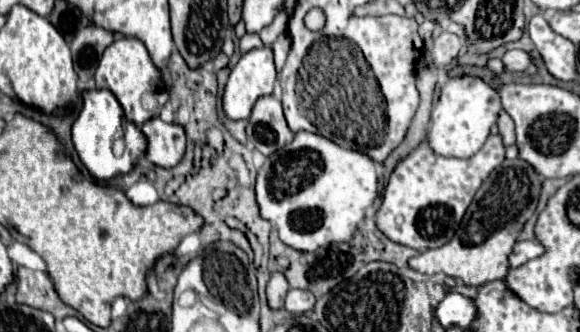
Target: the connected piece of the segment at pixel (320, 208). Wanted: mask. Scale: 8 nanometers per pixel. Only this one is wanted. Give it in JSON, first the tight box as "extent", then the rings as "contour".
{"extent":[256,132,378,252],"contour":[[[298,132],[286,148],[268,156],[256,178],[260,216],[278,228],[284,244],[302,252],[314,252],[332,242],[350,240],[376,194],[378,174],[370,156],[358,150],[342,148],[336,142],[312,132]]]}

